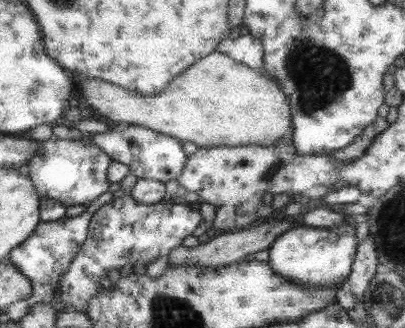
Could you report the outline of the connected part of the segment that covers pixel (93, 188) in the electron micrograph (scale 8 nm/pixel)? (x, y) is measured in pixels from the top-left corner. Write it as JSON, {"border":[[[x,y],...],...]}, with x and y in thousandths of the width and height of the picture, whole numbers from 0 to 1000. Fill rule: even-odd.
{"border":[[[207,412],[202,424],[185,430],[128,418],[104,433],[99,454],[96,470],[74,494],[69,530],[109,604],[151,613],[163,631],[215,631],[254,588],[279,579],[281,570],[269,552],[269,515],[279,488],[227,433],[227,412]]]}

